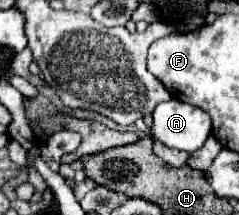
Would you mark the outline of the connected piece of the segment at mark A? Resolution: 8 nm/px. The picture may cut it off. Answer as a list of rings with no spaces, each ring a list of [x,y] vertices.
[[[170,99],[158,103],[154,109],[154,123],[150,129],[152,139],[164,143],[172,149],[196,151],[212,133],[212,121],[208,113],[200,107]]]

